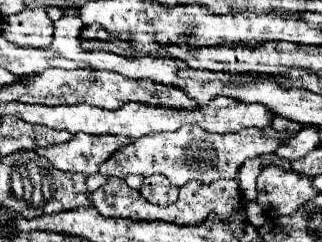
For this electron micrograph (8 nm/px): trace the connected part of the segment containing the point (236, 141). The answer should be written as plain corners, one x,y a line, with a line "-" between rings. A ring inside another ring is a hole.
181,126
177,132
153,134
149,138
137,138
131,144
117,150
113,156
101,164
99,172
103,176
121,176
127,174
163,174
171,178
173,186
183,186
189,180
213,182
219,178
235,178
237,168
247,160
261,154
275,152
281,142
273,138
261,138
257,128
245,128
235,134
211,134
197,126

